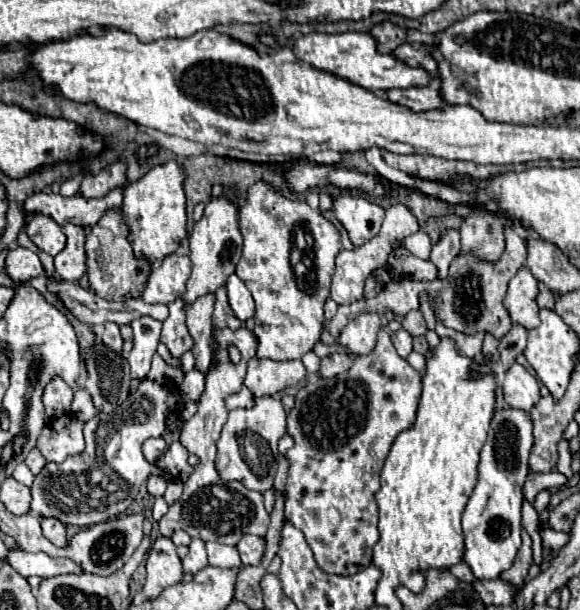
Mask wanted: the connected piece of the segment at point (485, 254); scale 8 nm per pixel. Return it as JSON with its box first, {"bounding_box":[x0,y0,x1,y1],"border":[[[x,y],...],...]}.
{"bounding_box":[460,209,504,261],"border":[[[472,209],[460,227],[462,235],[462,251],[472,253],[484,261],[494,261],[504,251],[504,225],[498,215],[488,213],[484,209]]]}

